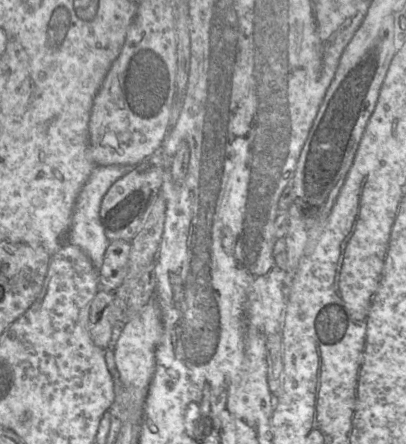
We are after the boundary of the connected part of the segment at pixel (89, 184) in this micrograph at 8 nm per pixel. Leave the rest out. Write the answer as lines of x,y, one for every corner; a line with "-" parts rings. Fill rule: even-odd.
126,165
95,166
76,197
66,242
83,250
98,271
111,243
107,239
100,221
102,199
113,183
125,176
133,167

